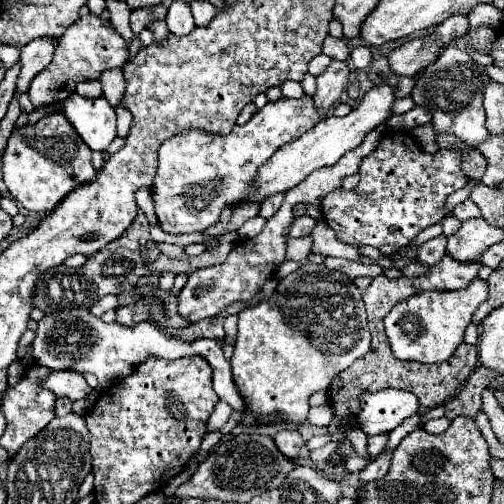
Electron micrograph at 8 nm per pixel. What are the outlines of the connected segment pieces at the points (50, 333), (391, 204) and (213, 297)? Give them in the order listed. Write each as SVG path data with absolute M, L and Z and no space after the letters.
M64 308L46 314L36 330L36 340L32 342L32 354L36 364L46 366L50 370L74 370L74 372L92 372L98 378L98 386L106 388L114 380L126 378L130 374L130 368L134 364L140 364L146 360L146 354L174 360L190 354L200 354L208 360L208 364L214 370L212 382L216 388L216 394L222 402L232 406L236 412L246 412L246 402L242 402L242 394L238 394L238 388L234 386L232 368L230 362L224 358L222 348L216 340L200 338L196 342L182 342L178 338L172 338L164 332L160 332L150 322L140 322L134 328L126 328L118 322L106 324L100 318L96 318L88 308Z
M392 134L360 162L360 182L354 190L338 188L322 200L322 214L338 240L352 246L374 246L384 254L408 246L424 228L444 218L446 198L460 190L468 178L460 170L460 154L442 150L428 154L408 134Z
M278 210L258 236L238 242L230 250L226 262L190 274L186 286L180 290L178 296L178 312L190 322L200 322L204 318L218 316L232 302L250 302L256 294L260 294L262 286L274 276L274 266L286 258L288 224L290 216Z

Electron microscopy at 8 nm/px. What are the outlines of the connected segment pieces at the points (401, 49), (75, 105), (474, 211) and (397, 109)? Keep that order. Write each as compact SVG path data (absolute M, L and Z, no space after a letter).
M412 38L392 50L392 54L388 56L388 64L390 70L398 76L416 76L418 70L432 64L442 54L442 50L444 48L438 42Z
M72 94L62 102L62 106L66 118L90 150L104 152L116 138L116 110L104 96L84 98L80 94Z
M466 200L466 202L462 202L462 204L458 204L458 206L454 208L454 216L456 216L460 222L466 222L466 220L470 220L470 218L478 218L478 216L480 216L480 208L478 208L478 204L474 204L472 200Z
M409 95L402 99L397 99L392 106L392 114L403 114L414 108L415 103L412 97Z

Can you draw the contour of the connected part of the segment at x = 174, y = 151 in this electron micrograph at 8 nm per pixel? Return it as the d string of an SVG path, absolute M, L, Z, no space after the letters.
M280 98L260 108L244 126L234 126L226 136L212 136L200 130L184 130L162 142L158 150L158 172L154 178L152 198L164 232L186 234L204 232L218 222L226 206L242 202L242 194L250 190L250 178L258 172L270 154L282 144L298 138L314 124L326 118L314 106L314 98Z

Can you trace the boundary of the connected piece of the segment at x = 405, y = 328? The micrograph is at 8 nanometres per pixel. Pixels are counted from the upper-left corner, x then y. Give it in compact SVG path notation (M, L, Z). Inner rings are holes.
M474 278L464 290L422 290L422 294L416 292L410 298L404 298L384 318L386 336L390 340L394 356L400 360L416 360L422 364L444 362L462 344L462 336L472 320L472 314L486 298L488 286L480 278Z

